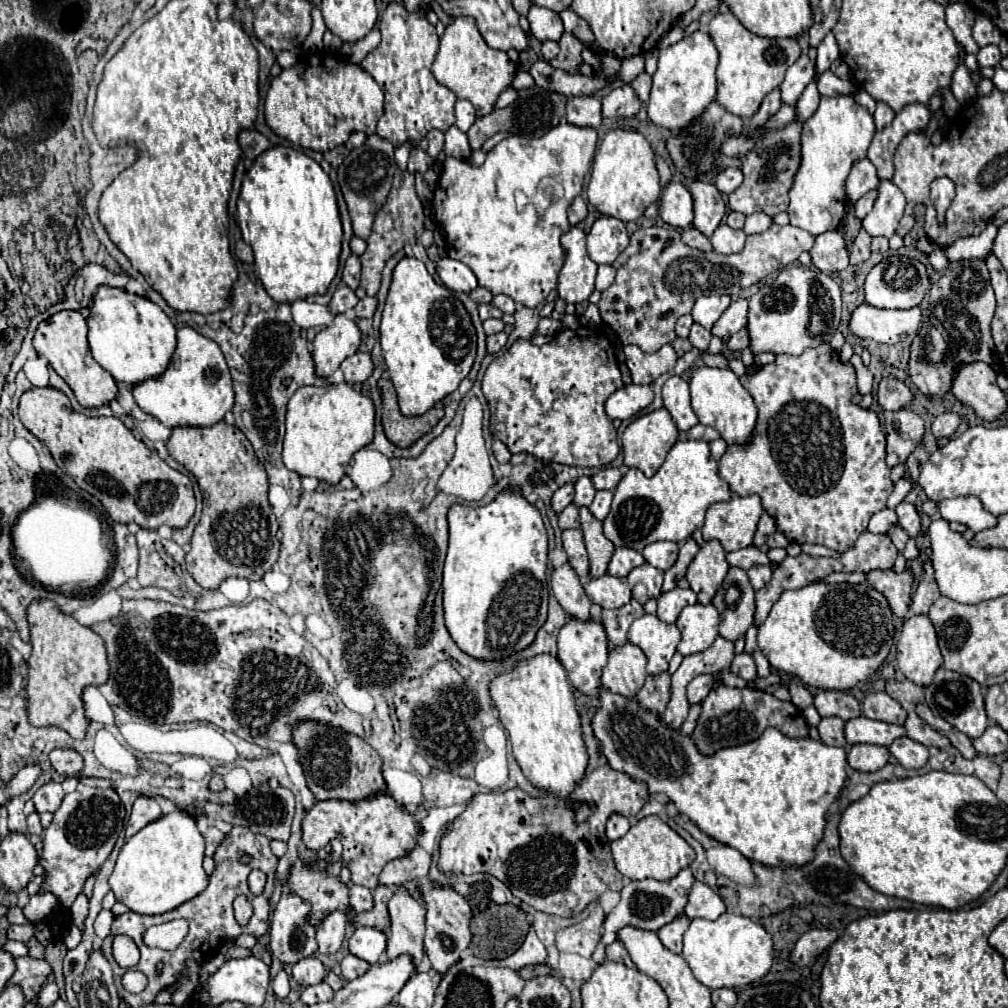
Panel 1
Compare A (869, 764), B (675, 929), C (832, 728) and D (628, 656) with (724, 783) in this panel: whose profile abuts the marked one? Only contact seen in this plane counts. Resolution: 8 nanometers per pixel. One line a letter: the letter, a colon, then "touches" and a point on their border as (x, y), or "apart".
A: touches (846, 759)
B: apart
C: touches (833, 745)
D: touches (617, 693)

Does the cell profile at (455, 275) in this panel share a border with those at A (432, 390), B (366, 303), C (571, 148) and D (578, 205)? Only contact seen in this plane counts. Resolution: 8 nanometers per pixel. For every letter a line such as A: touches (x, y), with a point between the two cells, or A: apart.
A: touches (449, 288)
B: apart
C: touches (465, 265)
D: apart

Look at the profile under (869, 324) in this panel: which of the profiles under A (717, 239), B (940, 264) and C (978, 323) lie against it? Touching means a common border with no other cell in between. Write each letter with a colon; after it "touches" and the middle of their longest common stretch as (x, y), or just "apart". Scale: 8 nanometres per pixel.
A: apart
B: apart
C: touches (919, 328)

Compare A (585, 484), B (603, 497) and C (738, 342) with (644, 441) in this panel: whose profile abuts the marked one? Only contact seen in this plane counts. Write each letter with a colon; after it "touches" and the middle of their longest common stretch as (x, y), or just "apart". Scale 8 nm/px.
A: apart
B: apart
C: apart

